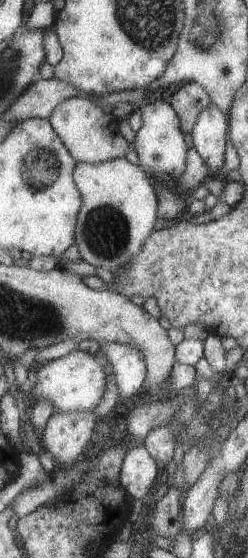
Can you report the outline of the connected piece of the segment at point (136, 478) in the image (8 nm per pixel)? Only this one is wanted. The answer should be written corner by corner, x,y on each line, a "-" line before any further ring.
145,443
128,451
123,462
121,482
130,496
142,498
145,495
158,476
158,464

